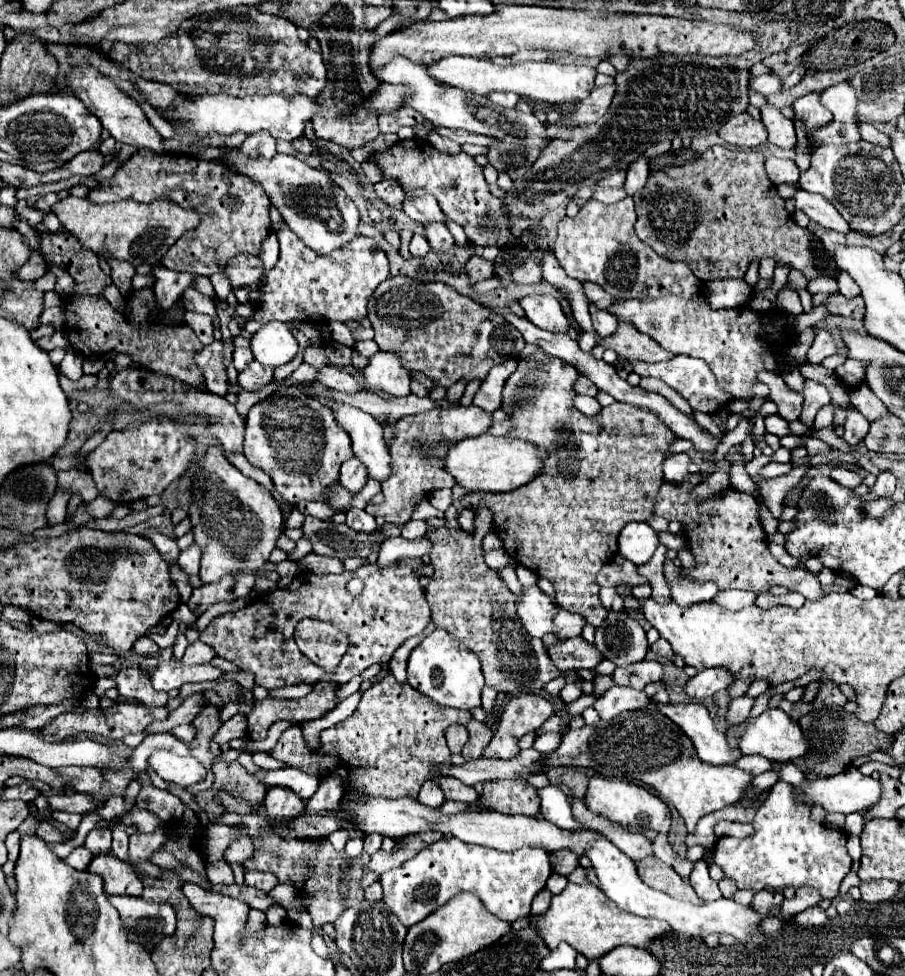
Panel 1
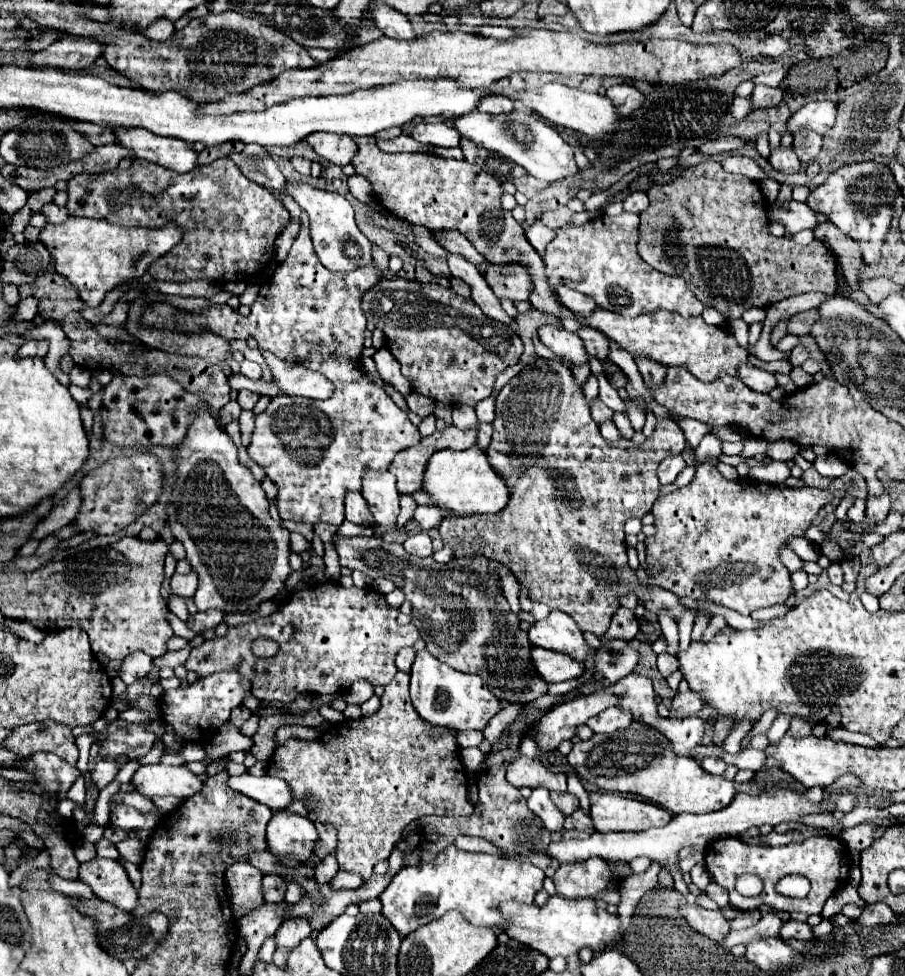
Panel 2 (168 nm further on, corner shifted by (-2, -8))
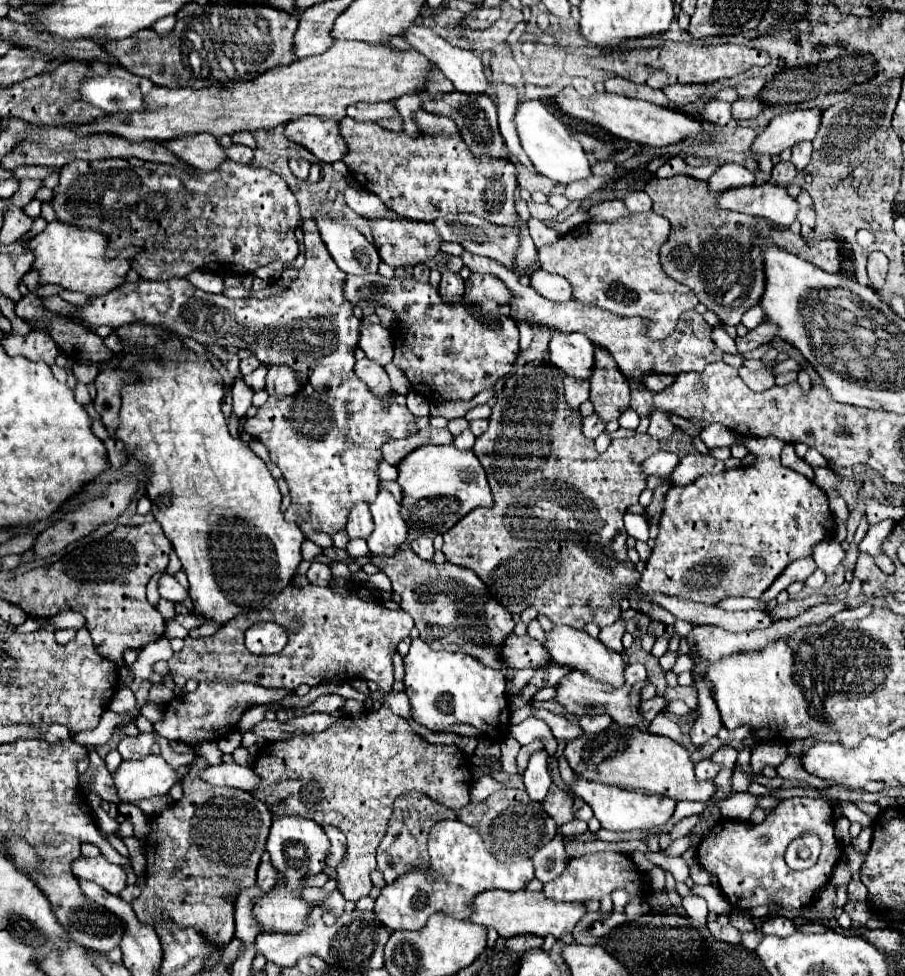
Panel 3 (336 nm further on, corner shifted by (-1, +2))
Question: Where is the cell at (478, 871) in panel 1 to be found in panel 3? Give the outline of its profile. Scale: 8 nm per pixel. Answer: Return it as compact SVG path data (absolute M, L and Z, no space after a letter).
M438 821L428 835L428 851L430 851L430 869L432 873L428 873L426 869L414 869L406 875L402 875L400 879L396 879L394 883L386 885L380 893L380 897L376 899L376 907L374 913L378 917L378 921L382 921L382 925L386 925L390 931L414 931L414 929L422 929L428 921L430 915L434 913L444 913L456 919L468 919L472 913L472 899L474 895L482 893L482 889L504 889L504 891L520 891L526 887L528 881L534 879L534 867L532 867L532 859L524 859L518 863L502 863L494 857L490 857L488 849L482 843L482 837L478 833L474 833L474 829L470 829L468 825L460 823L460 821Z

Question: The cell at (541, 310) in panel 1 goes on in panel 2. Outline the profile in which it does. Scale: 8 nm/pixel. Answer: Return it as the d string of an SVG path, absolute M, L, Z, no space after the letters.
M543 325L539 327L539 339L555 353L559 355L561 359L567 359L571 361L573 365L581 365L581 363L587 363L587 353L585 353L585 347L583 347L583 341L563 329L563 327L555 327L555 325Z

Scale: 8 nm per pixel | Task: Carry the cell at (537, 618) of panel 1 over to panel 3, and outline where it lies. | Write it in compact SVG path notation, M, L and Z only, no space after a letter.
M554 625L554 629L550 633L546 633L546 647L552 655L552 661L562 667L570 667L580 673L586 673L588 677L594 677L596 681L602 681L616 689L624 685L626 663L622 661L622 655L612 649L606 649L598 639L592 639L584 631L576 631L572 627L564 627L564 625Z

